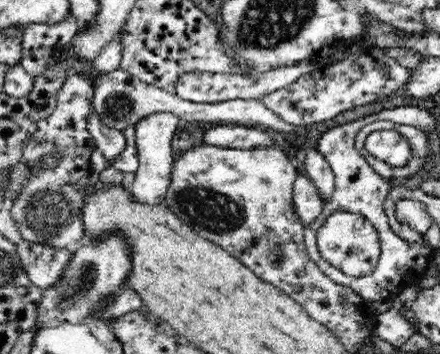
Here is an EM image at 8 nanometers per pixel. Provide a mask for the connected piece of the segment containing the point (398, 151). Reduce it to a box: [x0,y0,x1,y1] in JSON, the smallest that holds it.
[364,129,411,167]

